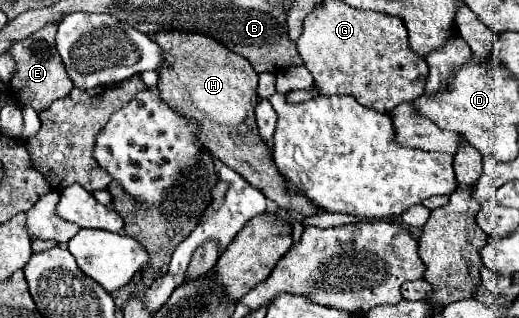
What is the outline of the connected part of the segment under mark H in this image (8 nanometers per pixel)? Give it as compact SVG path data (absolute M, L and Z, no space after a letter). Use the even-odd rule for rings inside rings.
M157 31L151 39L159 43L163 51L163 67L159 69L157 81L161 99L175 107L181 115L199 121L199 139L205 149L237 171L253 187L263 191L267 199L285 209L299 211L303 217L315 215L315 207L311 207L303 195L293 195L283 187L285 179L273 163L271 149L259 139L255 123L255 107L259 103L257 73L251 63L201 33Z

